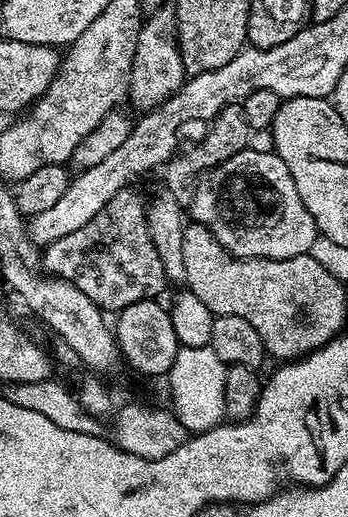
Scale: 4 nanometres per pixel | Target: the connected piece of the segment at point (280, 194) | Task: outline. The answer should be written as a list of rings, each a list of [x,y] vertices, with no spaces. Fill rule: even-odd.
[[[246,148],[213,167],[196,183],[187,214],[192,221],[207,227],[211,236],[215,236],[221,247],[235,258],[287,260],[291,256],[308,254],[319,236],[311,212],[307,212],[307,204],[303,204],[299,188],[295,188],[295,180],[291,180],[291,172],[287,172],[287,164],[283,164],[275,152],[255,152]]]

